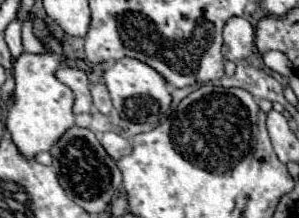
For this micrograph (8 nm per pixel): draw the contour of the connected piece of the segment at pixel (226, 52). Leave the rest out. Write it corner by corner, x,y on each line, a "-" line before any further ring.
232,17
224,27
222,55
226,61
242,61
254,51
254,27
242,19

